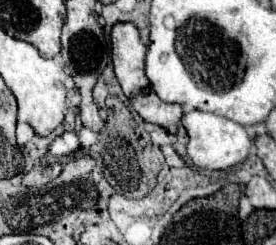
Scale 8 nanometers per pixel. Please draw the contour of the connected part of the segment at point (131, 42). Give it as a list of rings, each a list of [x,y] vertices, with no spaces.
[[[116,24],[112,28],[112,62],[114,62],[116,78],[118,78],[124,94],[126,94],[126,98],[130,100],[134,110],[144,118],[144,122],[158,124],[164,130],[168,130],[170,134],[176,134],[180,128],[180,120],[182,120],[182,106],[162,102],[156,96],[156,92],[152,90],[152,86],[146,78],[144,60],[146,60],[146,46],[142,44],[142,40],[138,36],[138,28],[134,24]]]

